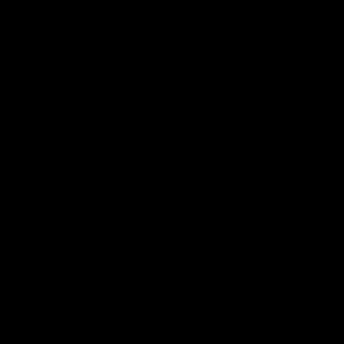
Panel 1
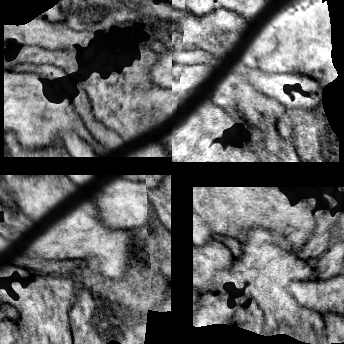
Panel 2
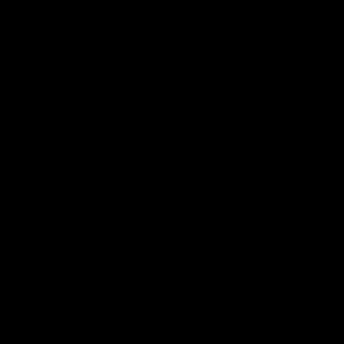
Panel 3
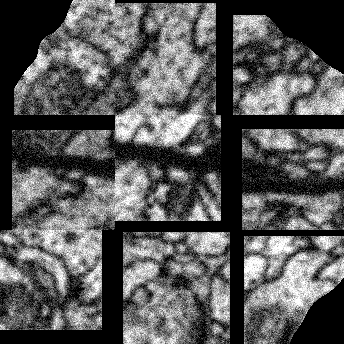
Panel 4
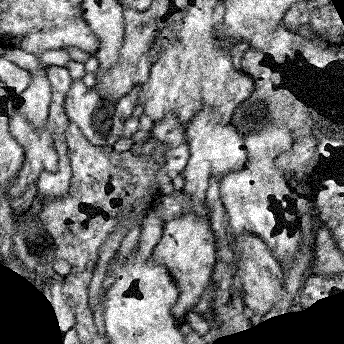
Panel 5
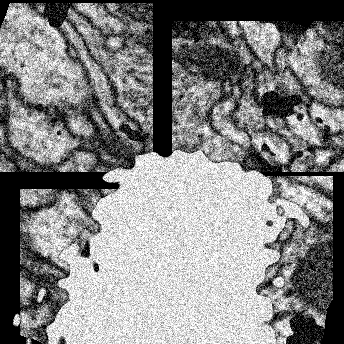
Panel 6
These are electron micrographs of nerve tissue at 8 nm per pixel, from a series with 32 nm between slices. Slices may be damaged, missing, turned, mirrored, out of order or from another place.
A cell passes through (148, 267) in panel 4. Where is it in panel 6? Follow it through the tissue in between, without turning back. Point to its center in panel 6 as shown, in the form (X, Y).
(306, 200)

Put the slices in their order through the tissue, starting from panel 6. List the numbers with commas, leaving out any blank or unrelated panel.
6, 2, 5, 4

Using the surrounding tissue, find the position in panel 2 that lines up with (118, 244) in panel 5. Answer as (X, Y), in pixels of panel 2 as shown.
(79, 112)

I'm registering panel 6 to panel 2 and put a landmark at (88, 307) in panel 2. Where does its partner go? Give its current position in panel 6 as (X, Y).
(43, 317)

